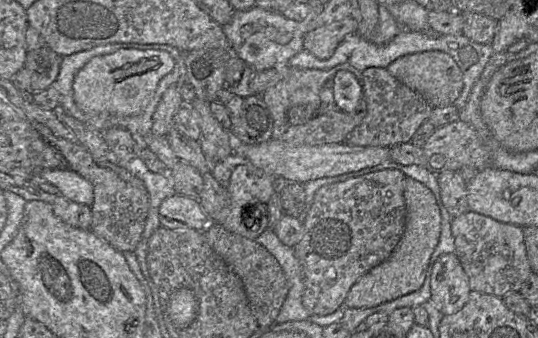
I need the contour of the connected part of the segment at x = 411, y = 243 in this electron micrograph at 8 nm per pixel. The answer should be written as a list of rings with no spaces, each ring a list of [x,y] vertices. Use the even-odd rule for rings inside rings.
[[[406,176],[404,181],[406,223],[403,235],[389,258],[360,277],[350,288],[343,306],[369,308],[418,290],[425,279],[430,257],[441,234],[441,212],[433,192]]]

